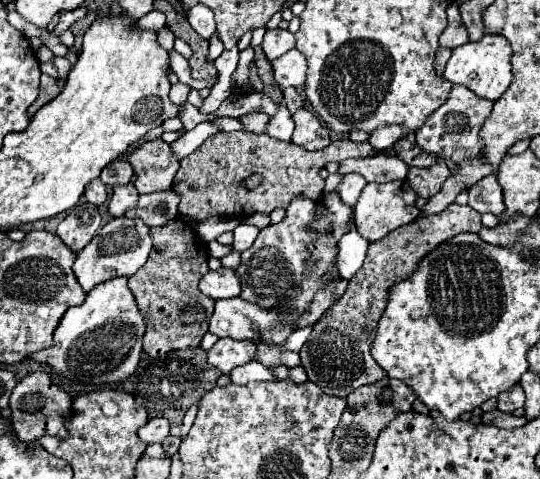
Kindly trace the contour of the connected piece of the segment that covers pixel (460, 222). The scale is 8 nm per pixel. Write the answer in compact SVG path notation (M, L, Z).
M450 204L440 214L416 218L414 222L392 230L382 240L370 242L362 268L348 282L342 298L338 298L316 322L310 338L300 350L300 360L308 380L318 384L326 394L346 398L358 386L384 378L384 370L370 356L370 344L376 336L376 324L388 300L388 288L396 284L396 280L410 276L416 268L416 260L426 256L428 250L436 248L436 244L448 240L448 236L454 236L456 232L480 232L480 228L480 212L470 206Z

